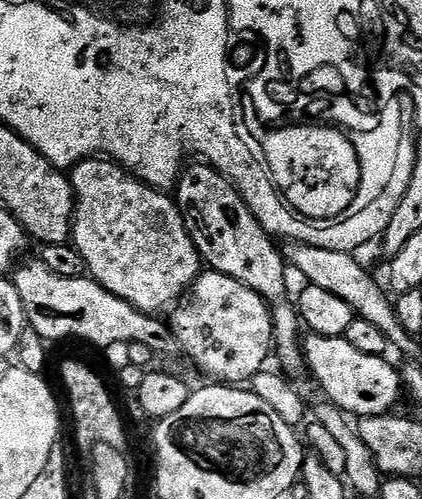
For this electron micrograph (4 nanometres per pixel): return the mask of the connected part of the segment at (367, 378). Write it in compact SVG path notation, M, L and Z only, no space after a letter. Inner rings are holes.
M307 335L304 340L306 367L309 375L318 379L326 391L325 399L354 418L384 416L395 411L398 399L404 396L404 385L399 369L389 364L386 356L360 354L341 336Z

